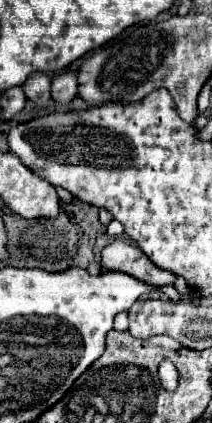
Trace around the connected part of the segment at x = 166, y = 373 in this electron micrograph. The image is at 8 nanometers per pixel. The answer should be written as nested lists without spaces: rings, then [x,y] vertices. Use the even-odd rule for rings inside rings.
[[[170,360],[160,364],[160,382],[166,390],[174,390],[178,386],[178,372]]]

